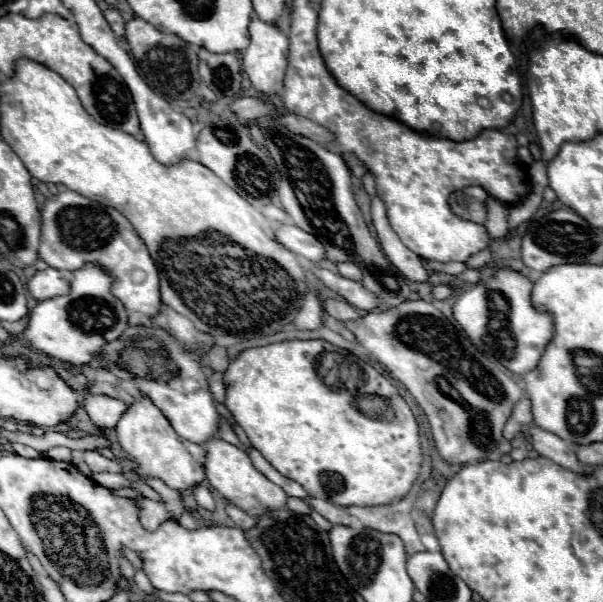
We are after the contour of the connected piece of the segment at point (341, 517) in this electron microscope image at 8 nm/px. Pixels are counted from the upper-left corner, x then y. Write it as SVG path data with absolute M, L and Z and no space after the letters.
M318 498L308 500L308 504L312 504L312 508L314 508L320 516L324 516L328 522L332 522L334 526L336 526L336 524L342 524L342 526L350 526L350 524L352 524L352 522L350 522L350 514L348 514L346 508L342 508L342 506L336 506L336 504L328 502L328 500L318 500Z

